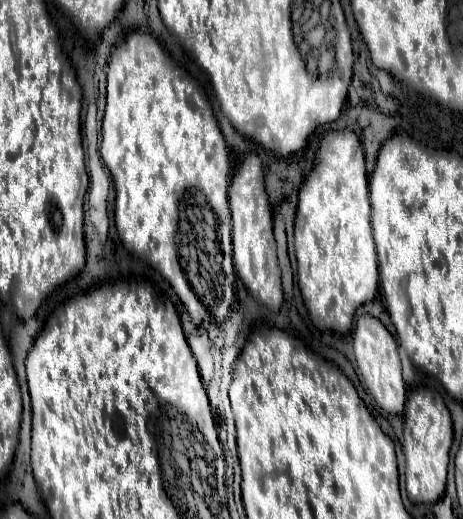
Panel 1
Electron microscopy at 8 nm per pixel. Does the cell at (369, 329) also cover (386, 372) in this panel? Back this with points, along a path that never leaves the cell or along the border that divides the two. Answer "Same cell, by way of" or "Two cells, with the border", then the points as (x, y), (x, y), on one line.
Same cell, by way of (382, 347)

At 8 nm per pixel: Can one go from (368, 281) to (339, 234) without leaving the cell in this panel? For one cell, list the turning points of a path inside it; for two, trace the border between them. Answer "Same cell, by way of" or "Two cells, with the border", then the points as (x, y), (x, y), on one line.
Same cell, by way of (347, 258)

